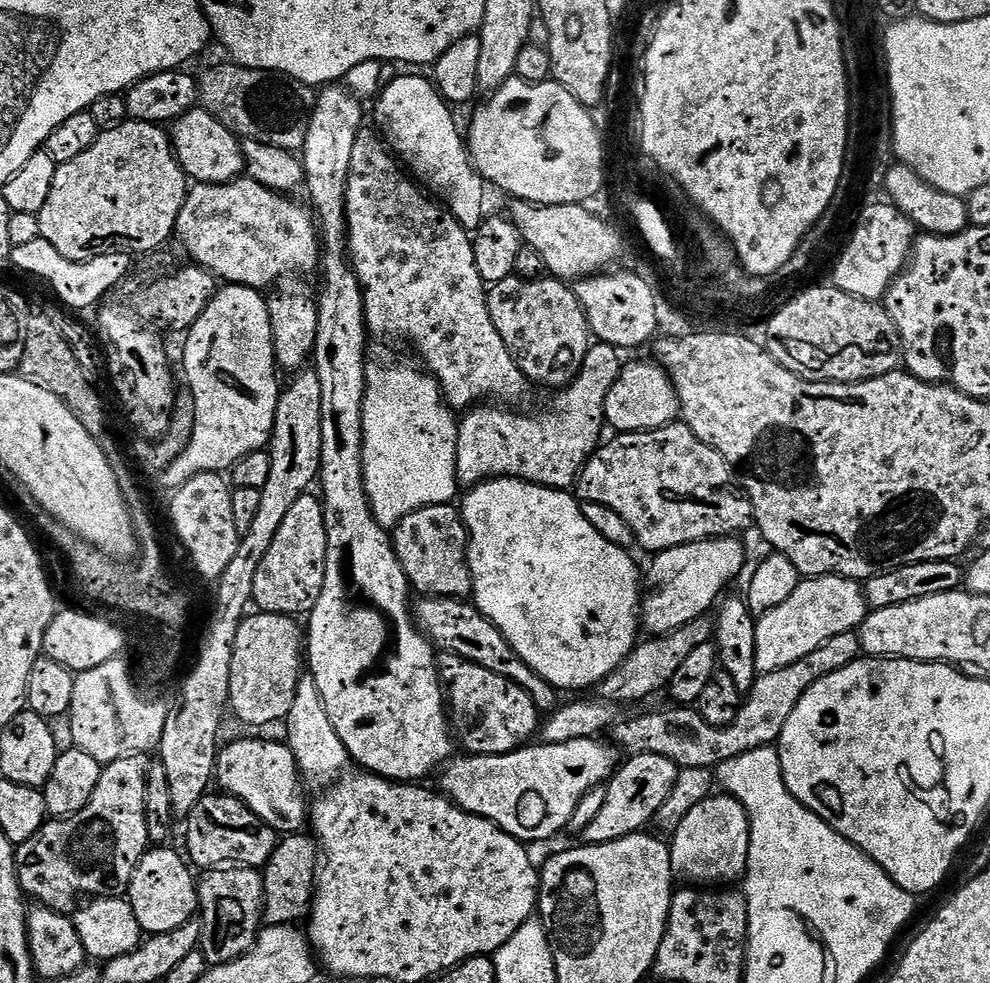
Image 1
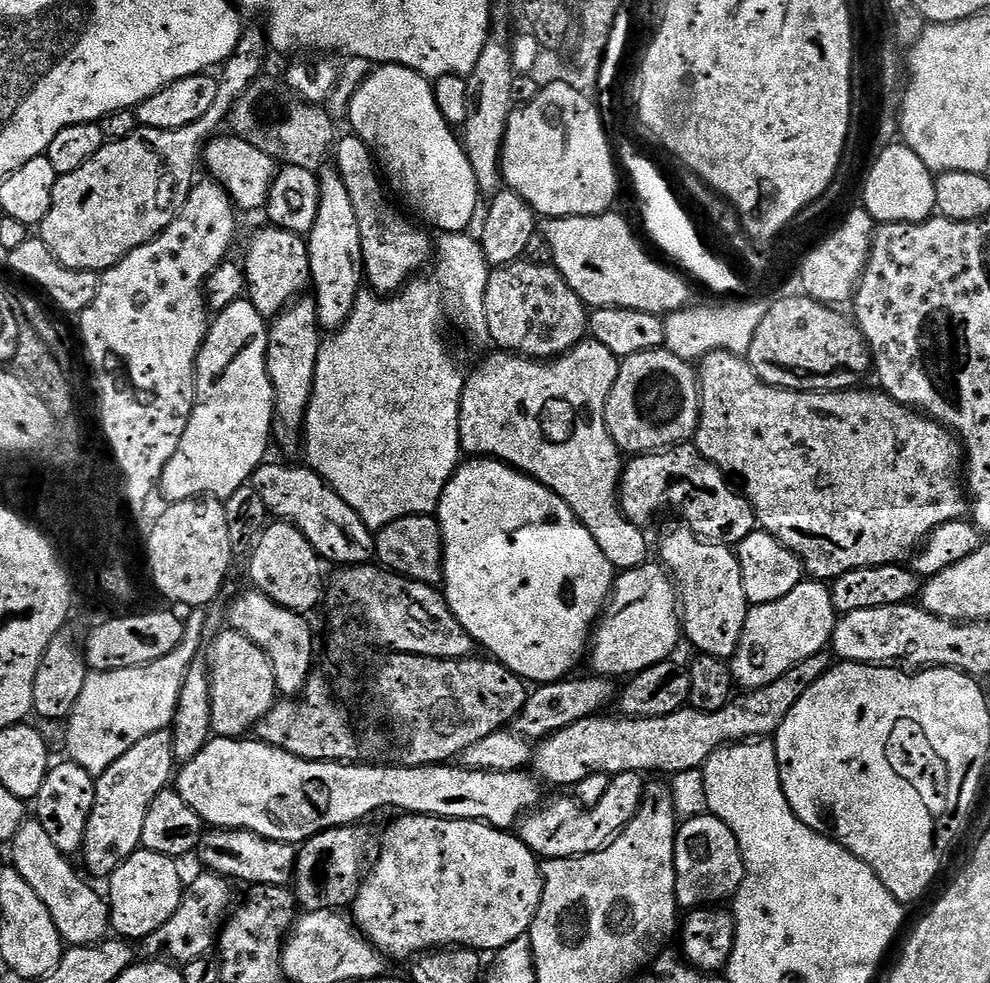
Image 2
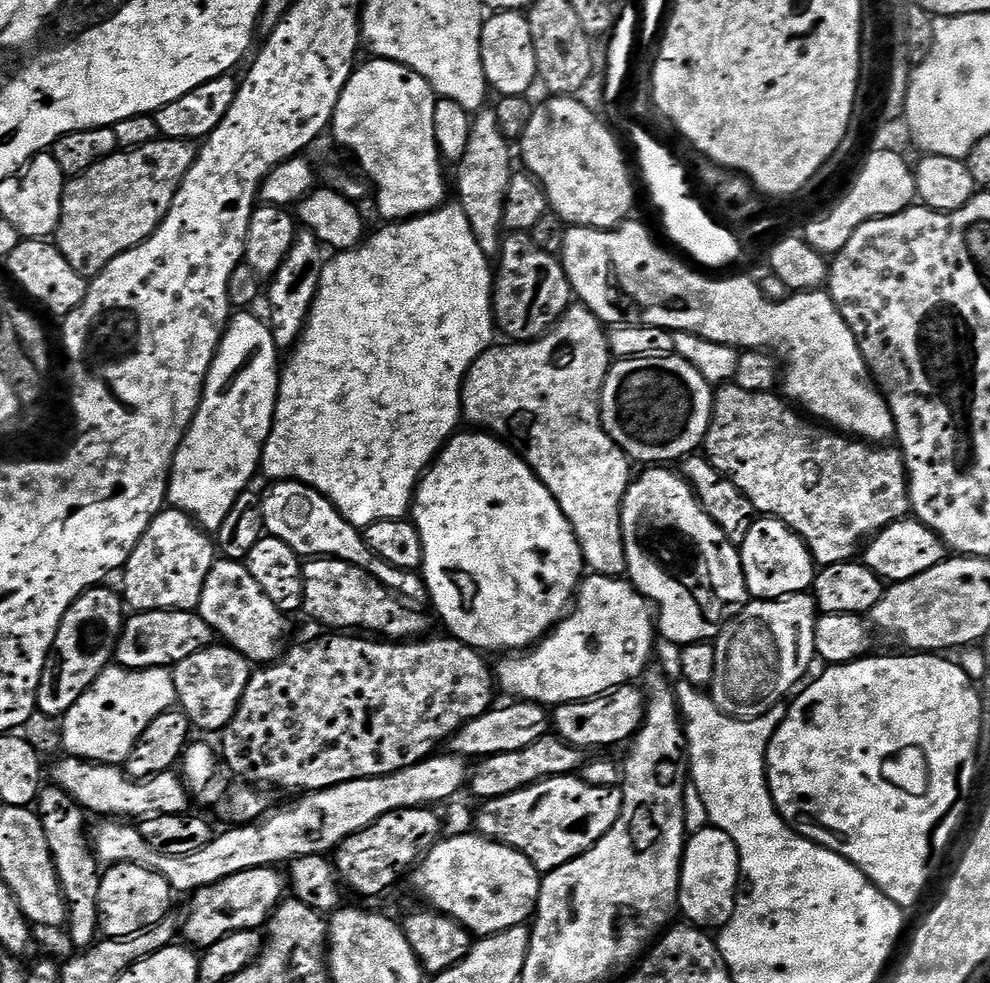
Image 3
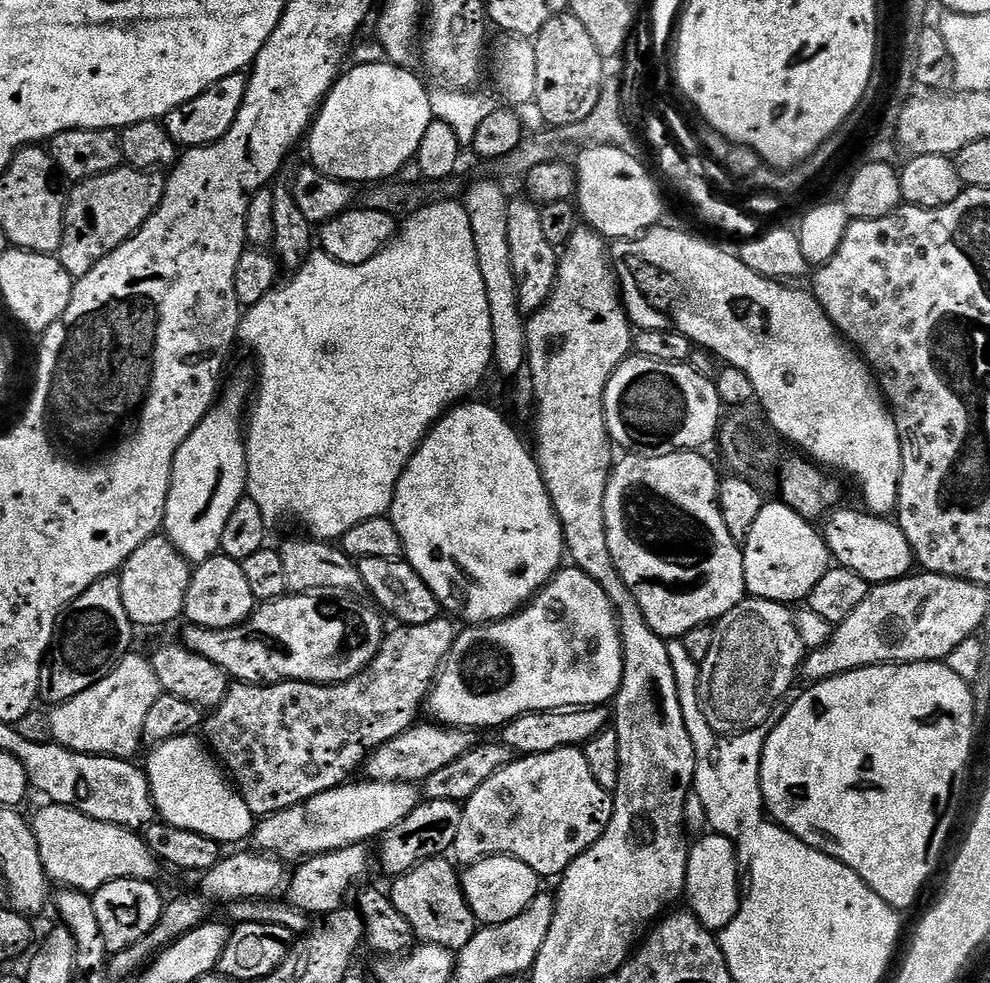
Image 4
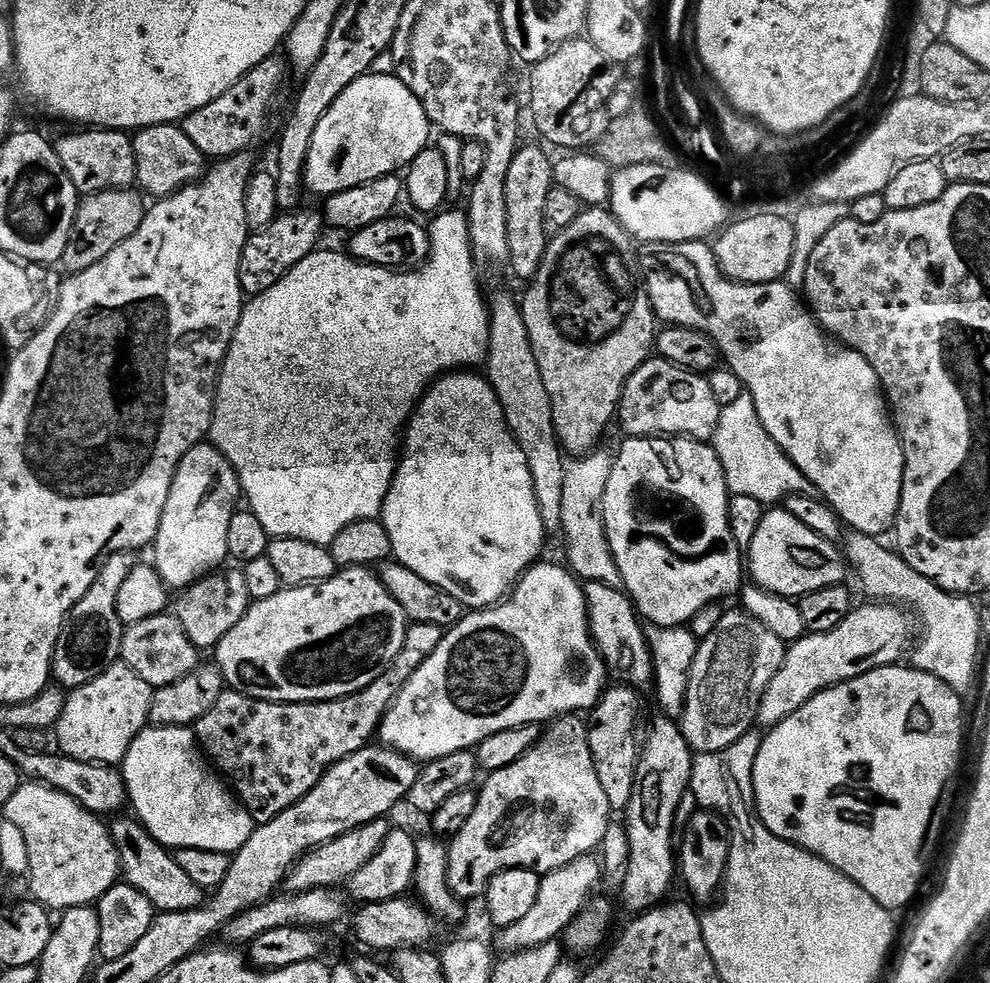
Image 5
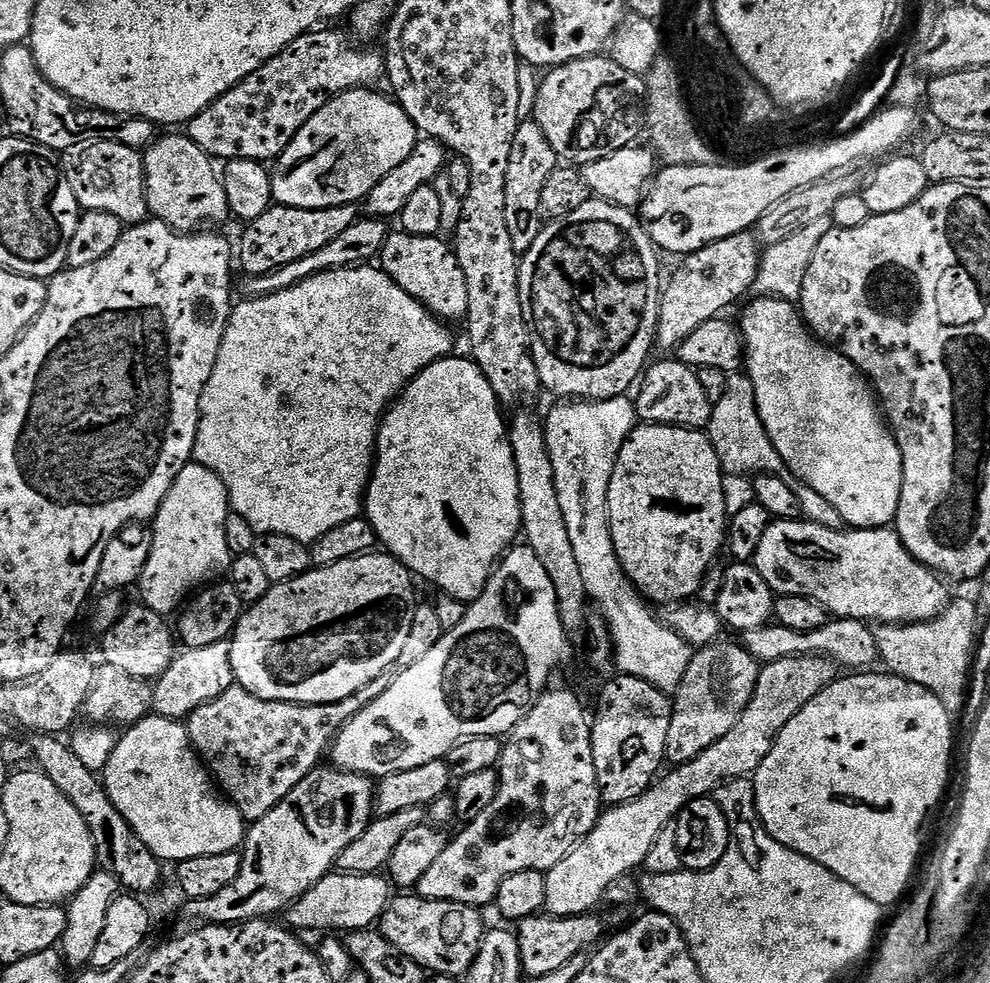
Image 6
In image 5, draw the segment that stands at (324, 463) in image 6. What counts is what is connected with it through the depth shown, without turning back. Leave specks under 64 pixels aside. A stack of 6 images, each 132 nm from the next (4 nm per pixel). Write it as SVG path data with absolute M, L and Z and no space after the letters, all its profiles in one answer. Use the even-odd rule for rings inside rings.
M441 211L439 214L431 217L432 224L427 225L428 241L430 242L430 250L428 251L428 259L420 265L418 270L393 270L390 268L380 268L376 264L366 264L358 260L352 259L351 255L340 252L324 252L325 250L317 250L309 254L306 258L302 258L302 262L298 262L298 266L294 266L294 270L290 270L279 280L274 282L274 286L270 286L270 290L266 290L262 294L251 297L244 305L244 312L240 316L238 326L234 330L234 338L232 345L228 348L228 353L224 359L224 365L220 368L220 378L216 385L216 394L212 405L212 430L210 433L210 443L217 448L222 455L230 462L230 466L234 468L240 479L240 491L243 499L246 501L247 511L255 514L258 522L262 522L262 526L268 531L269 537L275 538L302 538L302 542L314 542L331 546L334 538L338 538L338 534L342 534L342 530L346 530L346 526L350 526L354 522L362 522L363 520L375 520L384 511L384 503L386 502L386 494L392 485L392 479L396 473L396 465L398 457L402 452L402 437L406 431L406 425L412 419L413 412L416 411L416 405L424 399L424 393L445 374L451 374L457 370L472 370L477 366L483 365L488 355L488 318L489 307L486 305L486 298L480 294L480 284L476 281L476 272L478 273L478 265L472 257L472 243L468 234L468 218L463 211L446 212Z

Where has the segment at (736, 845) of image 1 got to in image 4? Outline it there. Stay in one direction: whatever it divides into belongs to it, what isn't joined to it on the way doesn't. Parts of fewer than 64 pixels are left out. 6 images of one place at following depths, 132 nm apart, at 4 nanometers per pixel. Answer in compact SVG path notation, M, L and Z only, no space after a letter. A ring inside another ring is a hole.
M704 834L700 840L688 849L688 865L686 866L687 907L693 916L702 922L702 926L713 930L723 930L738 914L742 895L742 873L736 858L736 848L729 840L719 834Z

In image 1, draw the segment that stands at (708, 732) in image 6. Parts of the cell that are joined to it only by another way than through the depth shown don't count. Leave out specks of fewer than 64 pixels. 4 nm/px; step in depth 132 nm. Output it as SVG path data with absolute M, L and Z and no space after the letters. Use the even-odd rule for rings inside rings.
M819 574L801 579L794 594L790 594L782 606L768 608L768 616L756 620L754 658L757 673L782 670L782 666L790 666L790 662L806 658L806 654L830 642L830 638L859 629L869 611L863 587L857 581L847 580L844 576Z

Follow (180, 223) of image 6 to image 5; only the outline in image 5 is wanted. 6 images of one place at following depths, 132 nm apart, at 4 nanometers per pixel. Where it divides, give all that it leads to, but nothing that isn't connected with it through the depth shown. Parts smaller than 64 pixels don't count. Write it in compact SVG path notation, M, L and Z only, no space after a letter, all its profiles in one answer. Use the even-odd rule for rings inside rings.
M179 123L155 124L141 128L132 136L134 162L136 163L136 184L141 193L149 192L152 198L172 196L188 184L195 184L206 171L206 158L186 138Z

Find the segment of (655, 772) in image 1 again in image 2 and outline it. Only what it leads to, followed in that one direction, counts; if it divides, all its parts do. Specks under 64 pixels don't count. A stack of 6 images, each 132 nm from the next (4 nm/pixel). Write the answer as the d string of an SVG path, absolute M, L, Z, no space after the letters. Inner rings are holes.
M627 772L611 777L609 789L602 795L601 801L593 808L584 808L572 798L567 800L552 800L541 803L535 810L527 813L519 821L518 835L526 847L538 858L544 860L569 860L572 856L585 856L591 852L601 851L611 841L612 837L617 836L621 830L634 818L634 814L640 808L640 802L644 797L646 780L639 772Z

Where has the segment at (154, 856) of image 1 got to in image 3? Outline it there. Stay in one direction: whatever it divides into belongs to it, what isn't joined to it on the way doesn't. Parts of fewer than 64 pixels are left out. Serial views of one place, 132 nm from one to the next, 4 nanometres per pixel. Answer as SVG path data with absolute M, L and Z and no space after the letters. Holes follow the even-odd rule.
M114 864L103 869L98 890L98 910L100 911L100 932L109 940L125 940L128 936L136 936L140 932L147 932L158 922L162 922L173 911L172 888L154 870L146 870L142 866L133 864Z

